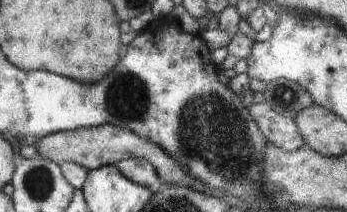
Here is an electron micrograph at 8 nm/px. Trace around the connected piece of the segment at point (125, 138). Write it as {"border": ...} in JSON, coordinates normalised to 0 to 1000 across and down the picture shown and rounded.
{"border":[[[300,585],[288,599],[231,604],[135,637],[133,651],[107,665],[104,693],[115,741],[141,750],[159,774],[207,764],[251,802],[282,802],[285,788],[334,778],[375,745],[421,755],[447,797],[464,863],[522,873],[522,882],[545,882],[545,892],[556,892],[550,873],[562,873],[556,844],[527,807],[533,788],[522,769],[510,769],[481,712],[470,712],[470,693],[458,693],[458,684],[447,684],[447,675],[401,646],[395,627],[360,599],[343,599],[343,590]]]}

